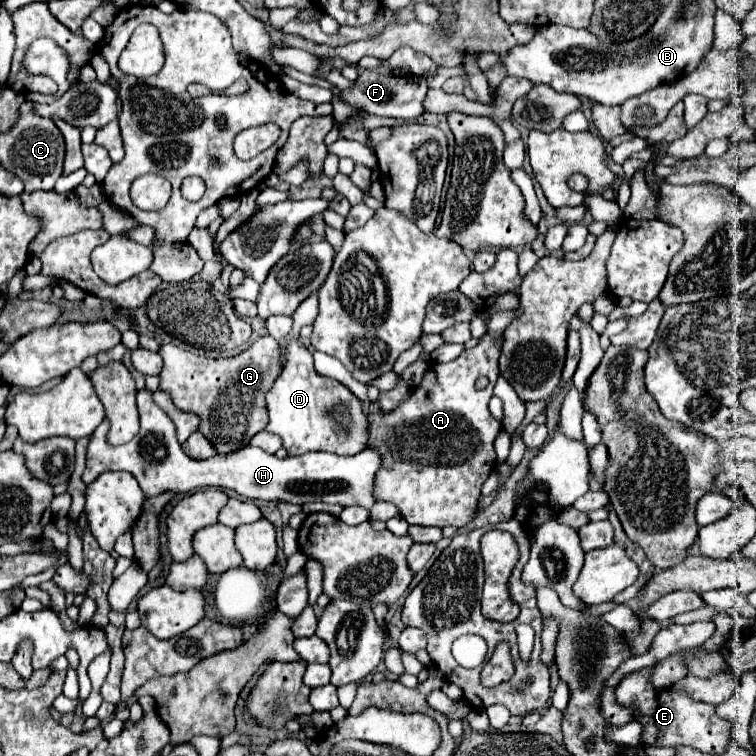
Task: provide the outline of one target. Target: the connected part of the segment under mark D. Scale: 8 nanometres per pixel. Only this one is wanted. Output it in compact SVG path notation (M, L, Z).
M292 340L286 348L286 354L290 362L286 364L286 370L274 380L274 386L266 394L266 406L270 414L270 422L266 430L270 434L278 434L284 442L284 448L288 450L288 456L300 456L312 450L320 452L334 452L340 456L354 456L368 446L368 420L366 412L362 410L362 402L338 380L326 378L316 374L314 364L312 364L312 354L304 348L300 340Z

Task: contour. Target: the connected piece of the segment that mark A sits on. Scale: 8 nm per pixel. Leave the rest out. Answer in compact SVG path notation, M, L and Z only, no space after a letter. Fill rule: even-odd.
M484 334L474 348L464 350L456 360L448 364L434 362L426 372L422 386L416 386L412 390L412 396L406 402L402 402L398 410L386 412L382 414L382 418L368 414L370 446L374 446L382 454L382 470L378 472L374 494L378 494L378 502L384 500L396 504L408 524L462 528L474 518L482 484L496 466L494 438L500 432L502 424L488 412L488 402L492 398L492 390L498 380L498 358L502 342L504 334L500 336ZM480 376L486 376L490 380L490 384L484 390L478 390L474 386L476 378Z

